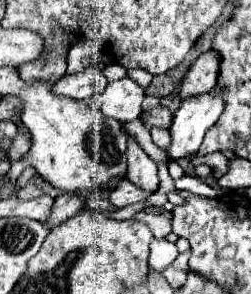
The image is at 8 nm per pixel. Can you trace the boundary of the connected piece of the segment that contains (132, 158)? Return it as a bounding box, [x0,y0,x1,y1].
[121,124,159,192]

